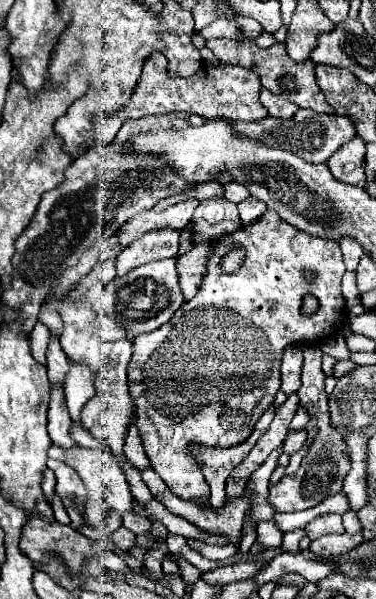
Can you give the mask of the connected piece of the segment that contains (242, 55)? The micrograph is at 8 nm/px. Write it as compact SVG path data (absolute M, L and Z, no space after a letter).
M217 38L217 40L209 40L207 48L215 52L215 56L221 60L221 64L239 64L239 66L253 70L267 90L295 102L299 108L309 108L309 110L315 110L319 113L329 114L333 112L321 88L315 82L315 62L311 62L311 60L293 62L287 56L283 42L275 42L271 48L259 48L253 40L247 40L247 38L245 40Z

